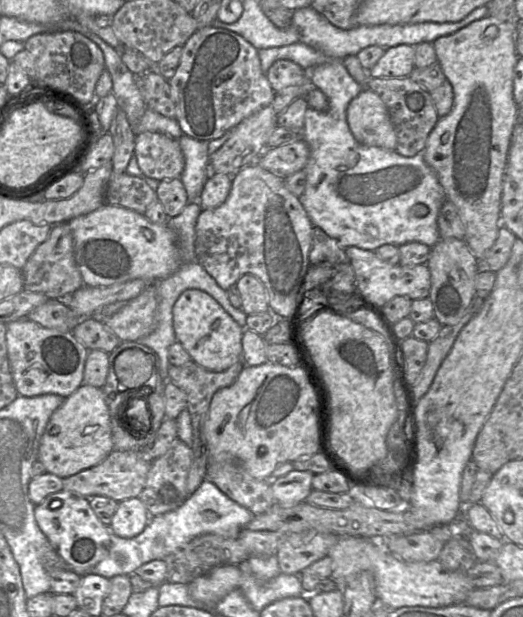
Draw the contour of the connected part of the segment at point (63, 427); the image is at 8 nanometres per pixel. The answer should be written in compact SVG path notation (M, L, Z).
M83 383L52 414L40 441L37 460L45 466L46 472L65 479L98 465L113 450L110 412L104 391Z

